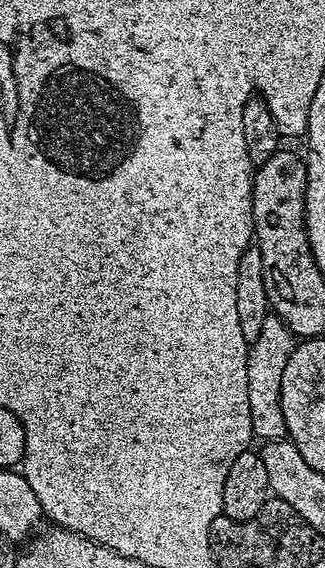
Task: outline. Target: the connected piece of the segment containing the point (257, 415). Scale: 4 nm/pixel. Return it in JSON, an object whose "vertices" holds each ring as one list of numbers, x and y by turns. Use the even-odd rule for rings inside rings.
{"vertices":[[268,314,260,329,260,338,249,349,248,366,248,406,252,414,254,436,261,441,287,439,284,410,280,406,280,382,284,378,284,366,292,358,296,337,279,316]]}

